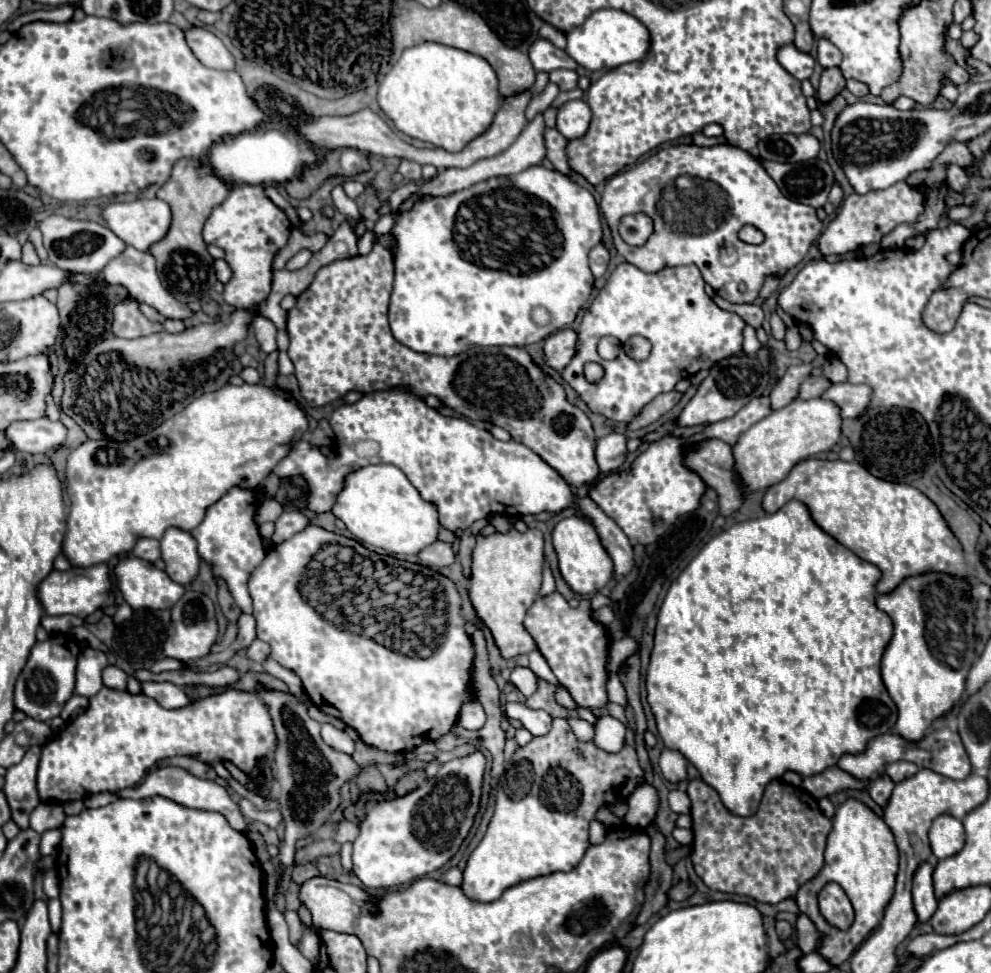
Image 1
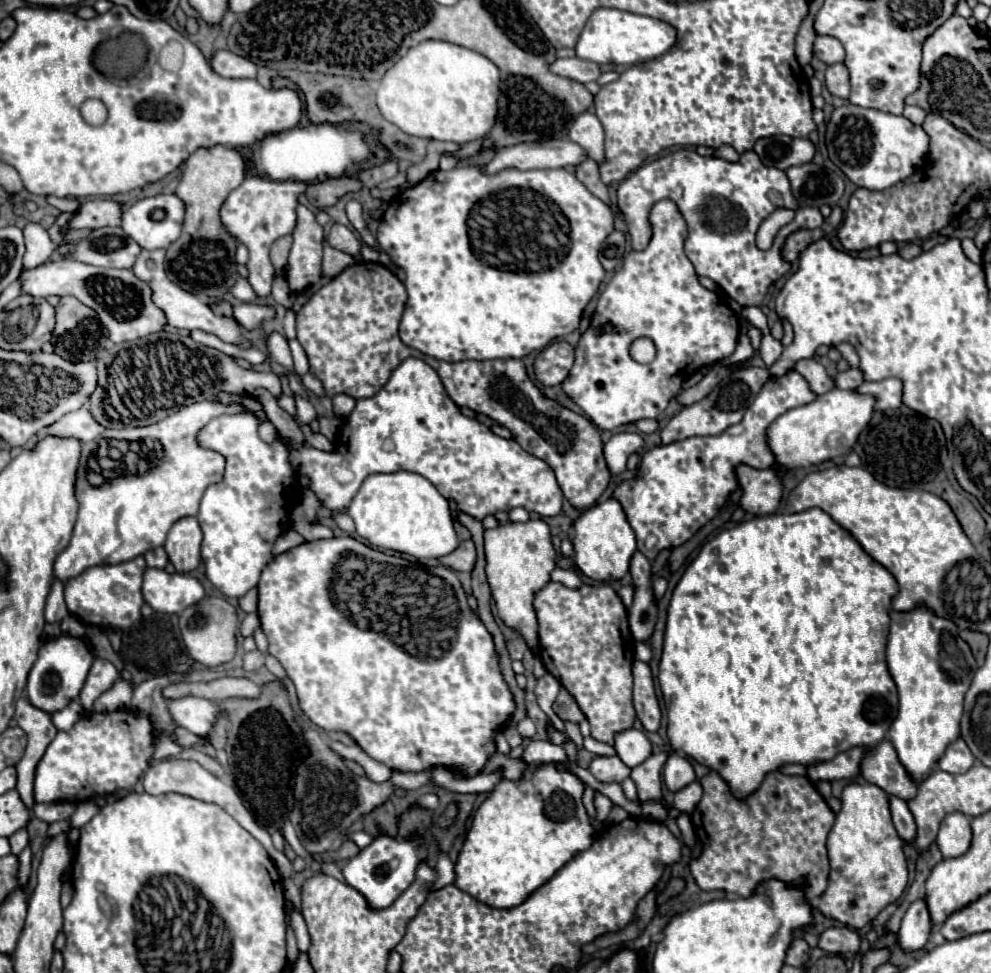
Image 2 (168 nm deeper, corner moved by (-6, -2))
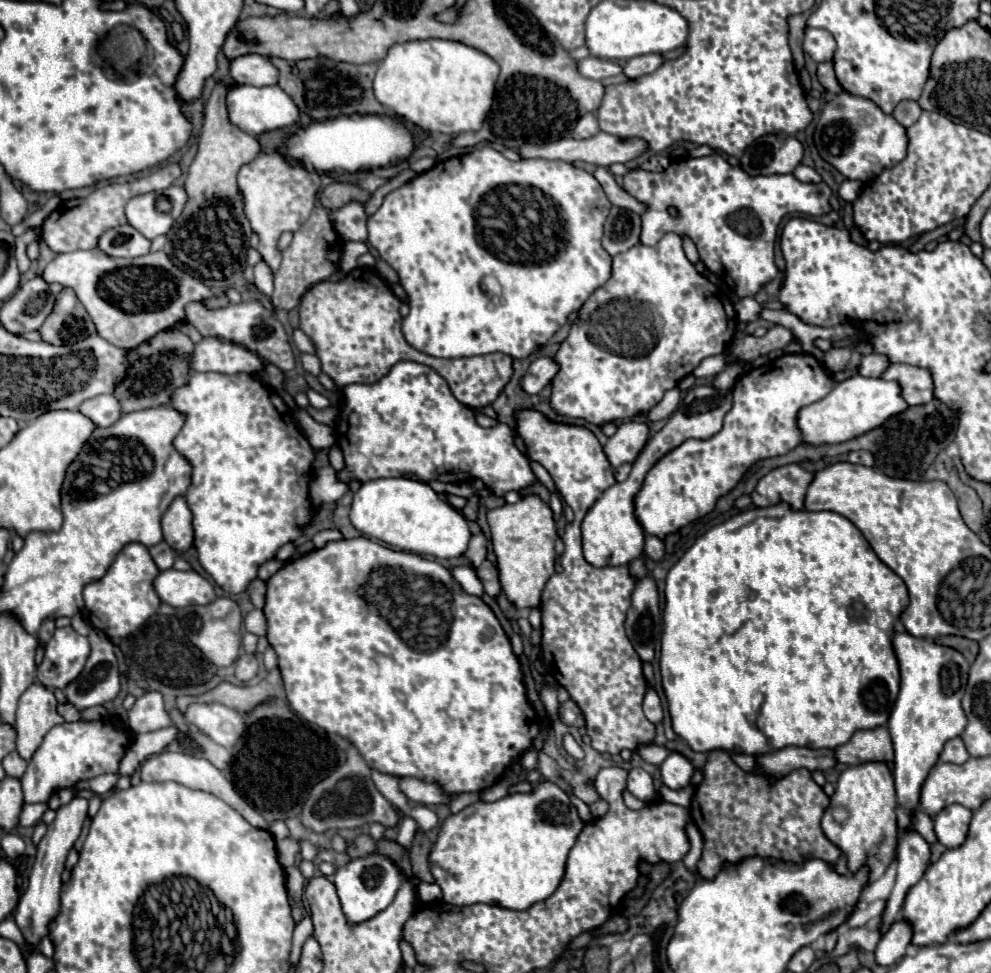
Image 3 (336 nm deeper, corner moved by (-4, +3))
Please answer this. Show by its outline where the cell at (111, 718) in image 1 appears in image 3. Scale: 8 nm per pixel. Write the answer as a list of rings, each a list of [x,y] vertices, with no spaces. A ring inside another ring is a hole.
[[[110,720],[98,722],[64,722],[52,728],[38,750],[34,752],[32,760],[22,782],[24,804],[48,802],[56,790],[70,788],[80,780],[90,780],[106,772],[118,772],[118,764],[124,756],[126,746],[130,744],[130,736],[124,730],[118,730]]]

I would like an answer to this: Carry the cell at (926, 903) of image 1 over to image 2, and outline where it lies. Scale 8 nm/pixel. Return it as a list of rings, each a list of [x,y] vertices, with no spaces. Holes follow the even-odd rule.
[[[916,899],[904,919],[902,919],[902,925],[900,925],[900,931],[898,931],[898,939],[900,939],[900,947],[904,951],[914,951],[914,949],[922,949],[932,933],[932,919],[930,919],[930,913],[928,913],[928,905],[926,905],[926,899]]]

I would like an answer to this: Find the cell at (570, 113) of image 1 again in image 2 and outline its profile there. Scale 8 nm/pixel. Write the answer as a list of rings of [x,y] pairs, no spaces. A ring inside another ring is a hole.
[[[592,111],[580,113],[568,133],[570,141],[578,143],[596,163],[604,161],[604,131],[602,123]]]

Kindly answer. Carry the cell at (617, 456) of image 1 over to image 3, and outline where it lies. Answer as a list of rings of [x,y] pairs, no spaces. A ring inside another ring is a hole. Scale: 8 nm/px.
[[[628,420],[618,426],[612,438],[608,438],[604,452],[614,468],[626,462],[632,464],[638,458],[638,454],[642,452],[648,438],[650,438],[650,426],[646,422]]]

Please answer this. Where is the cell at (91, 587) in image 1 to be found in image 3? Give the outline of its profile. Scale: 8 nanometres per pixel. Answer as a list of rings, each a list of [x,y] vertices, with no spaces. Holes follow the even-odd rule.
[[[132,542],[120,550],[108,572],[102,580],[92,582],[84,588],[84,602],[86,602],[86,618],[96,628],[102,630],[114,644],[122,638],[130,636],[136,628],[140,628],[148,618],[152,618],[162,600],[154,590],[154,578],[160,574],[158,566],[154,564],[148,548],[140,542]]]

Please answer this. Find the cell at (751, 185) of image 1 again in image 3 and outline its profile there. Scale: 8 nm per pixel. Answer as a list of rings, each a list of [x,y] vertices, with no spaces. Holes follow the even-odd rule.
[[[718,154],[704,158],[674,160],[664,172],[632,170],[630,174],[624,176],[624,188],[632,196],[648,204],[648,210],[642,214],[640,244],[654,246],[666,232],[690,236],[706,268],[712,274],[716,274],[722,282],[726,282],[738,296],[754,296],[766,282],[770,282],[778,274],[778,268],[774,264],[774,236],[778,232],[778,224],[784,214],[804,212],[810,216],[822,216],[832,210],[830,206],[832,190],[826,182],[804,184],[796,180],[792,174],[750,178],[746,172],[740,172],[740,166],[728,164]],[[670,208],[676,208],[676,216],[670,214]]]

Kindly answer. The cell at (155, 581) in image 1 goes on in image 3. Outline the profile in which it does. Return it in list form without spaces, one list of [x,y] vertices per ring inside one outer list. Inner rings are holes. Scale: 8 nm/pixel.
[[[174,568],[164,570],[154,580],[154,588],[160,600],[174,608],[184,608],[192,604],[206,606],[216,600],[214,586],[194,570],[188,572],[178,572]]]

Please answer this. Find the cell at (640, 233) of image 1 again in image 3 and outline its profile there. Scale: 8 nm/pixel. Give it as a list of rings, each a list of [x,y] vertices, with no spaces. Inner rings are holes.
[[[668,232],[656,246],[640,244],[614,256],[612,278],[600,286],[590,296],[590,302],[578,312],[568,338],[560,344],[554,356],[558,374],[550,382],[550,406],[556,414],[582,418],[598,426],[612,420],[630,420],[638,414],[646,414],[662,400],[666,390],[676,388],[678,382],[704,358],[724,352],[734,334],[736,310],[732,300],[728,296],[724,298],[718,286],[714,286],[706,276],[698,274],[682,250],[680,236]]]

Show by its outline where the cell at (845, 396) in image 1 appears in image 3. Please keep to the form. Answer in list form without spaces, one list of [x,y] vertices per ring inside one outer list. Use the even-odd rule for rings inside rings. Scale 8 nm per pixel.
[[[892,364],[882,376],[884,380],[896,380],[904,388],[904,398],[908,404],[928,404],[934,394],[932,372],[910,364]]]

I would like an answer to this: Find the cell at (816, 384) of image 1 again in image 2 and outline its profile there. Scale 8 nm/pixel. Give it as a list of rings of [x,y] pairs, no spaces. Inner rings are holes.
[[[848,369],[848,371],[834,375],[832,381],[836,389],[856,389],[862,383],[862,373],[860,369]]]

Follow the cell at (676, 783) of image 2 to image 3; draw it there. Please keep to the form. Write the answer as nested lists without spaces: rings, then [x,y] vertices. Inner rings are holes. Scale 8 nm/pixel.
[[[678,752],[668,754],[668,758],[660,764],[660,772],[662,772],[662,782],[672,788],[672,790],[680,790],[686,788],[692,780],[694,774],[694,766],[690,764],[688,758],[684,758]]]

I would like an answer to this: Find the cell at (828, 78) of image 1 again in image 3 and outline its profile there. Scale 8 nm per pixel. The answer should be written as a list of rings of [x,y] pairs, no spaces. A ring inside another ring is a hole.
[[[832,62],[818,64],[818,80],[820,80],[820,84],[822,84],[828,92],[832,92],[832,94],[842,92],[842,88],[840,88],[840,84],[838,84],[838,80],[836,80],[836,74],[832,72]]]

